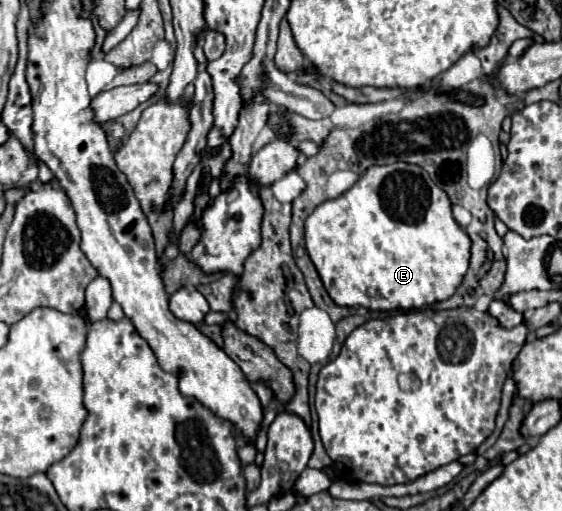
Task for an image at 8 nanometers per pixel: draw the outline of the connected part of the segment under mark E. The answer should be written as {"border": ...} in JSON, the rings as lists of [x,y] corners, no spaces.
{"border":[[[392,163],[392,165],[372,165],[352,189],[348,189],[344,195],[324,201],[314,209],[314,213],[306,219],[306,249],[310,253],[312,263],[316,265],[316,271],[328,291],[328,295],[334,299],[338,305],[346,307],[366,307],[372,311],[396,311],[396,309],[420,309],[422,305],[432,305],[436,301],[444,301],[452,297],[462,283],[462,277],[466,275],[468,269],[468,259],[470,259],[470,237],[466,231],[454,221],[452,217],[452,203],[448,195],[430,179],[430,175],[412,163]]]}

